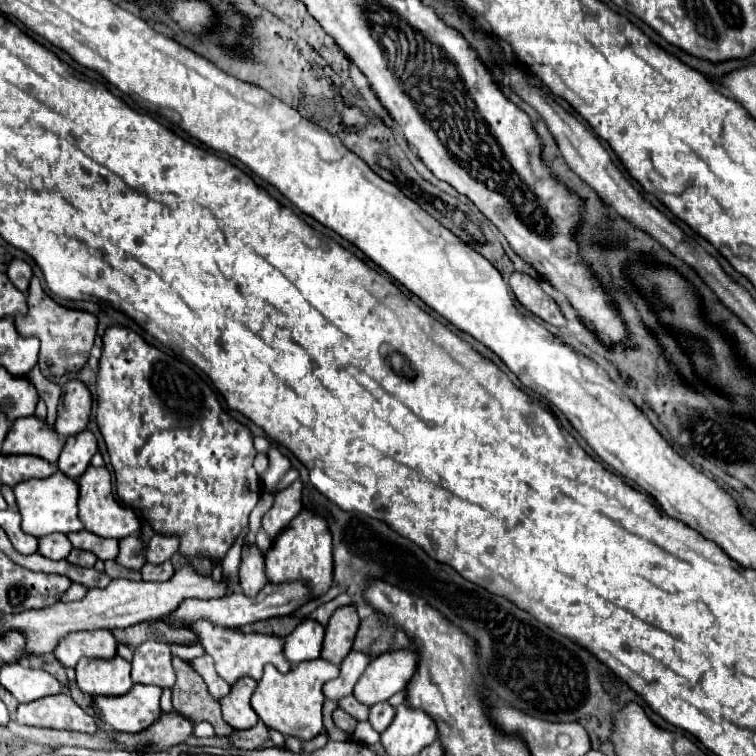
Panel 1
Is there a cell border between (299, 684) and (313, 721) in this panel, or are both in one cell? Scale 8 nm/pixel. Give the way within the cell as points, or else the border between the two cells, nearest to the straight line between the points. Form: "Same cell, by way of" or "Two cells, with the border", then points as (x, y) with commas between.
Same cell, by way of (304, 714)

